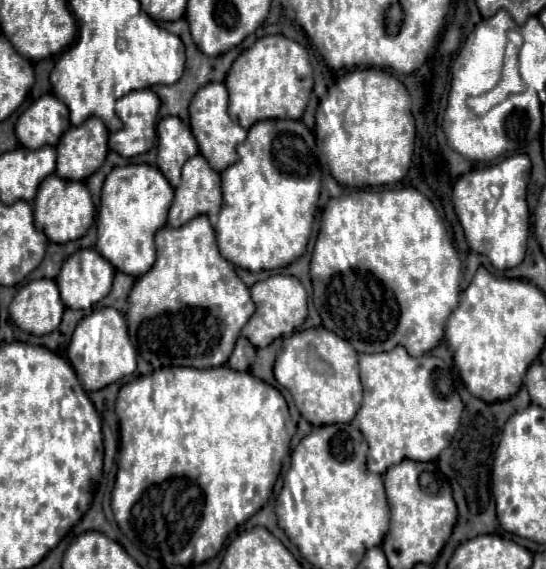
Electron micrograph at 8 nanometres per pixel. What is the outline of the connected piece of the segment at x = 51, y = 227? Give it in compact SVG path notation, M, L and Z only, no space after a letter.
M49 175L41 183L37 197L33 201L33 213L35 213L35 225L53 243L67 243L67 241L83 237L95 221L95 205L91 201L91 195L89 195L85 183L65 181L57 175Z

